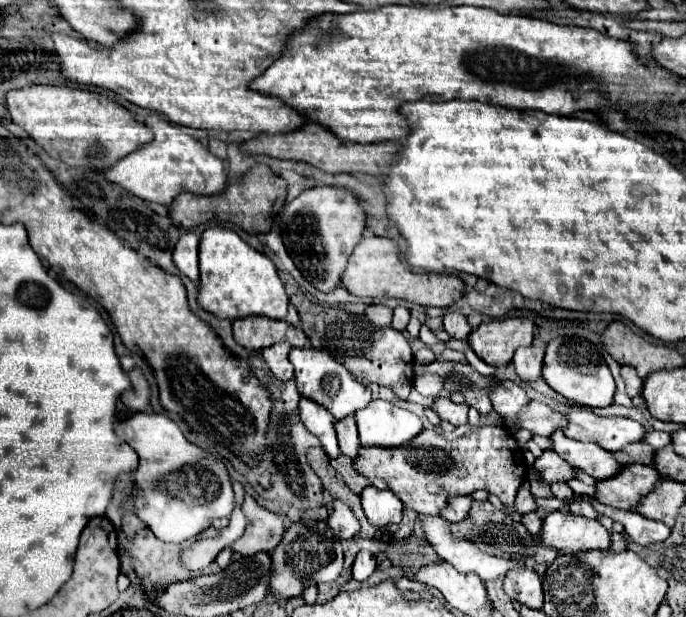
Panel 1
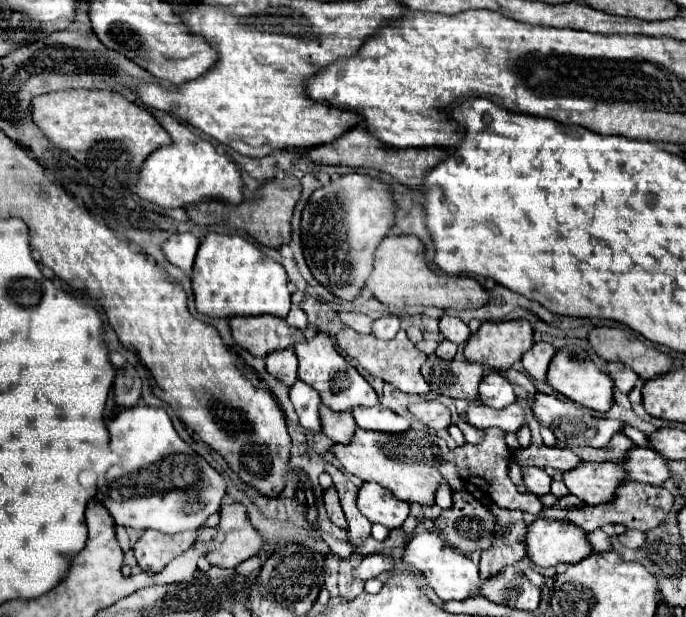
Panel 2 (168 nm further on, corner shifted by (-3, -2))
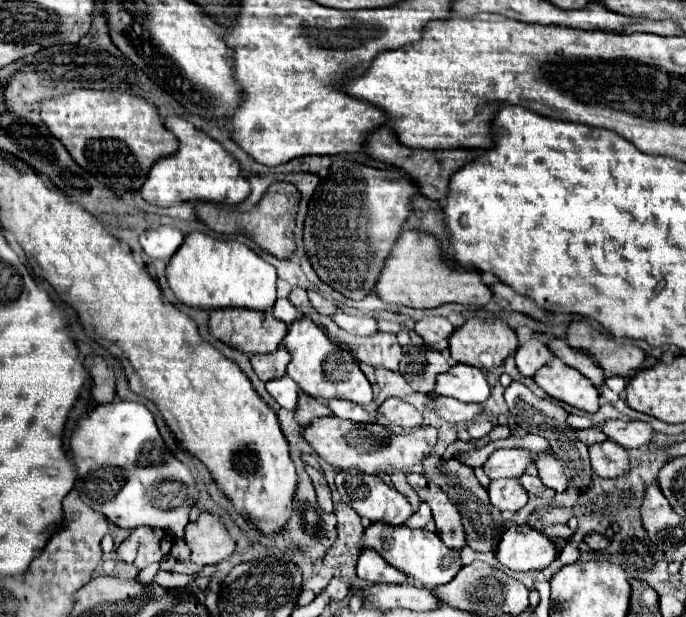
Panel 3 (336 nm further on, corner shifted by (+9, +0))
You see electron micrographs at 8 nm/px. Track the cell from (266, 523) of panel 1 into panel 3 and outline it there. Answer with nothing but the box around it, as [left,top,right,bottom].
[184,511,236,567]

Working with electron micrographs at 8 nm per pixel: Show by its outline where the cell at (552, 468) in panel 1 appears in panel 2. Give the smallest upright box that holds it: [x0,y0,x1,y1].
[522,467,552,495]

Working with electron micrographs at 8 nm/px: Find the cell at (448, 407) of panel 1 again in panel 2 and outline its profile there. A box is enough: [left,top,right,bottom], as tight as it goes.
[410,401,452,431]

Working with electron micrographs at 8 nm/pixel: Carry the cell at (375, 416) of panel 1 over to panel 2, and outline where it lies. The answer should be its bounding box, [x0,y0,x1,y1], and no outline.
[354,407,410,433]

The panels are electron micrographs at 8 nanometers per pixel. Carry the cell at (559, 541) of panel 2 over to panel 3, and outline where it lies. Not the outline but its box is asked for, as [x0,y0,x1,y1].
[496,525,556,571]

